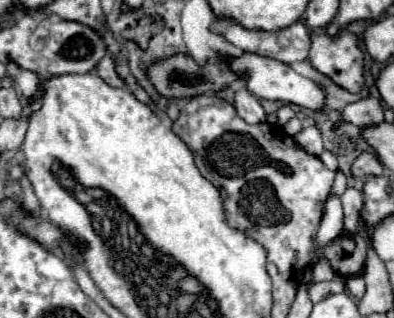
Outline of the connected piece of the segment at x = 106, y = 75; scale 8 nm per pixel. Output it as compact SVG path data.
M105 55L105 59L101 59L101 63L97 67L97 75L111 87L125 87L125 81L119 77L117 65L111 55Z

